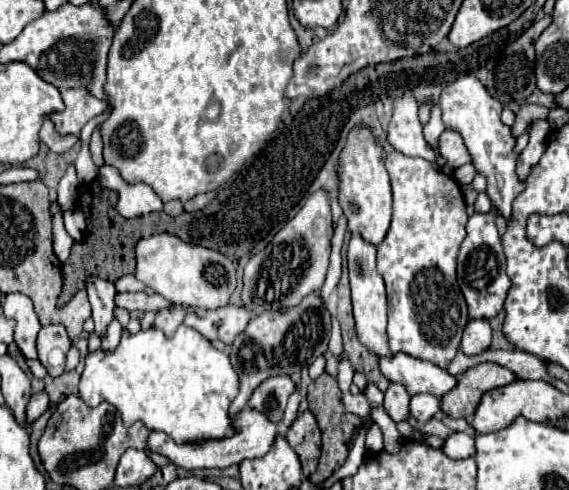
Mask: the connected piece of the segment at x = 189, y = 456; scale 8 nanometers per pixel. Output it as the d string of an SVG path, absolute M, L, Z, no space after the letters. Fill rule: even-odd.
M245 408L237 414L235 424L239 424L239 432L235 436L223 438L223 440L207 440L207 442L199 442L199 444L177 444L163 432L151 432L149 440L147 440L147 450L167 456L175 466L181 466L185 470L227 468L233 464L241 464L247 458L261 458L269 452L269 448L277 436L277 424L271 422L263 412Z

